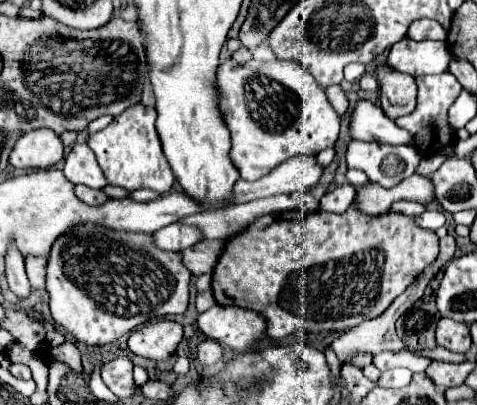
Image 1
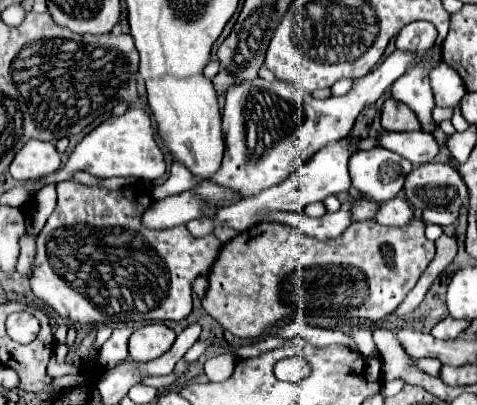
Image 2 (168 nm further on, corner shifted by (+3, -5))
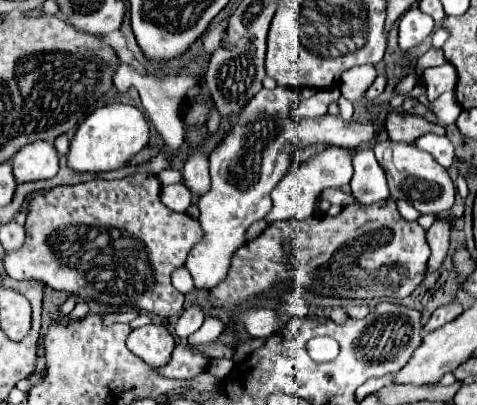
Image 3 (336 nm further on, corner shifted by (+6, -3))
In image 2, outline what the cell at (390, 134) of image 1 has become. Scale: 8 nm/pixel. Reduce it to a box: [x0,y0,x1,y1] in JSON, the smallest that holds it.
[376,130,438,166]

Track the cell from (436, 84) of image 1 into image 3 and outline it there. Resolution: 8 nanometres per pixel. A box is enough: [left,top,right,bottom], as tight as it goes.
[423,62,457,100]

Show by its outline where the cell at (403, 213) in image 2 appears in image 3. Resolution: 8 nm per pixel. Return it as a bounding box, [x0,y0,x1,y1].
[318,190,355,206]

